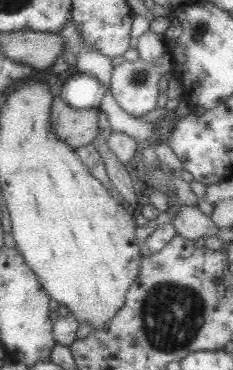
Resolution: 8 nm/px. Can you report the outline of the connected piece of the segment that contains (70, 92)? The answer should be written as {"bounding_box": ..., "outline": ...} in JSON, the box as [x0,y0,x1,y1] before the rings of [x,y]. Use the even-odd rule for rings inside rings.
{"bounding_box":[64,73,106,111],"outline":[[[87,73],[74,74],[80,76],[80,82],[68,82],[64,100],[66,104],[74,109],[96,109],[100,111],[102,98],[106,94],[106,86]]]}

